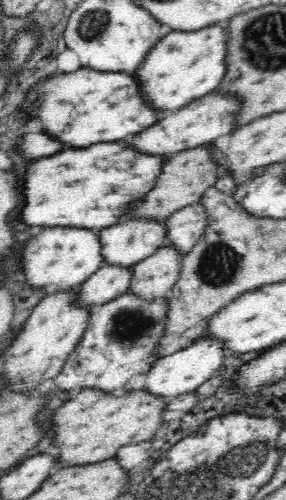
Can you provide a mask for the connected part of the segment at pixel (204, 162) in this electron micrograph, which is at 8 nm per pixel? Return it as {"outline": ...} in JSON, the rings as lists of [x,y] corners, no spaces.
{"outline":[[[202,145],[172,154],[163,162],[161,172],[155,180],[155,186],[143,198],[131,202],[129,208],[123,212],[123,218],[137,217],[137,219],[145,221],[165,221],[168,216],[171,216],[171,213],[199,203],[201,194],[209,186],[215,184],[215,180],[221,172],[226,171],[228,173],[226,167],[223,168],[217,163],[213,163],[211,151]]]}

